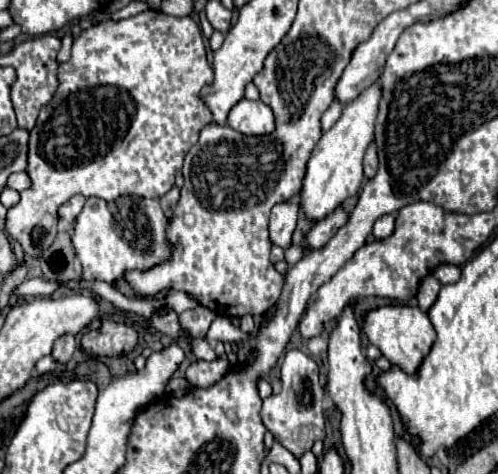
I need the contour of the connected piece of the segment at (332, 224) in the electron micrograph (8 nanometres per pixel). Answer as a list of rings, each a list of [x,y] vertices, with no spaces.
[[[336,208],[332,216],[316,222],[308,232],[306,232],[306,246],[310,250],[320,250],[348,220],[348,214],[342,208]]]

